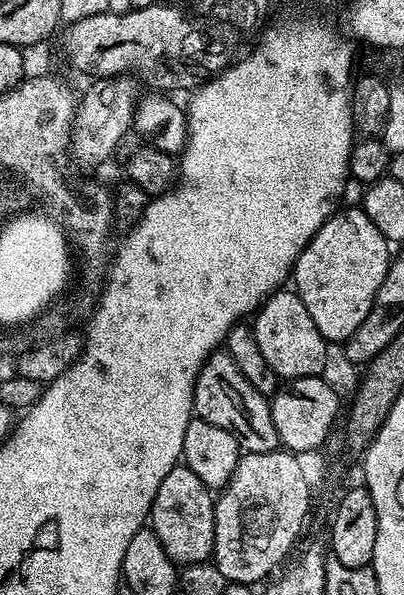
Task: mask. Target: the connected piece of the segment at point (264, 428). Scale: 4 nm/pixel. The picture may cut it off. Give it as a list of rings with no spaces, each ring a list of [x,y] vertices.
[[[220,349],[207,358],[195,382],[195,409],[198,418],[209,421],[209,425],[217,425],[238,441],[244,452],[269,453],[280,450],[277,425],[273,425],[271,405],[268,396],[257,393],[245,377],[241,377],[241,369],[231,362],[226,350]]]

